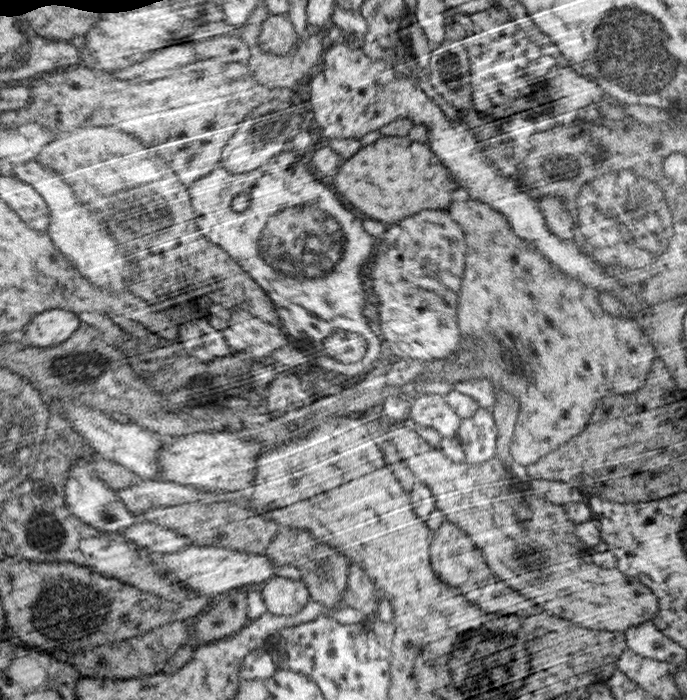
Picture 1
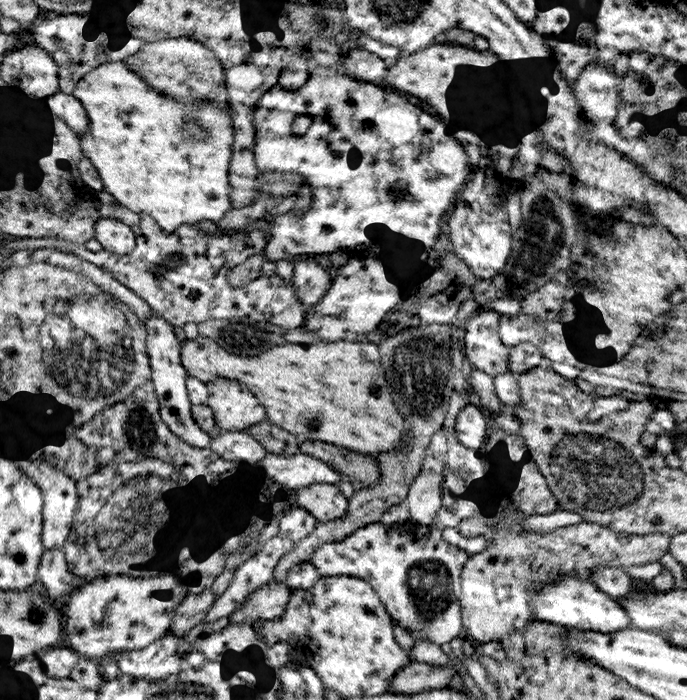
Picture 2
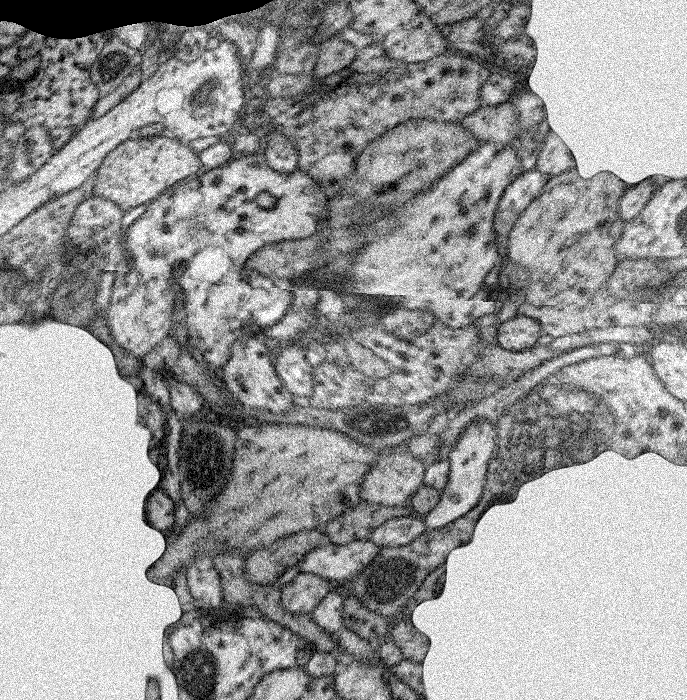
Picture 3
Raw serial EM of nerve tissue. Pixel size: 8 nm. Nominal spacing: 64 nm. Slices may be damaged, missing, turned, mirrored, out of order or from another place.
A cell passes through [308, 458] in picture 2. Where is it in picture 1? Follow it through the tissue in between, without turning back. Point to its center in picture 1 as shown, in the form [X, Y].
[216, 572]

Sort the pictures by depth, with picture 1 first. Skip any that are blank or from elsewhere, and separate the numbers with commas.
1, 3, 2

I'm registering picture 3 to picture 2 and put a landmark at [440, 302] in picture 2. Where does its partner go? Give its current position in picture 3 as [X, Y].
[181, 387]

